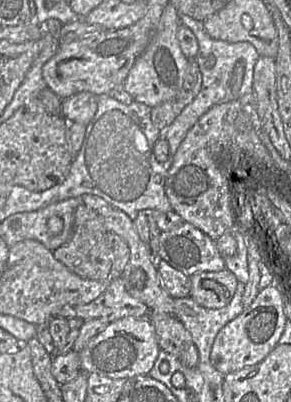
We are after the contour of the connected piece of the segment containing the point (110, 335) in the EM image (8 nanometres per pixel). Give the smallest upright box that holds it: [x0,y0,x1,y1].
[51,317,159,385]

